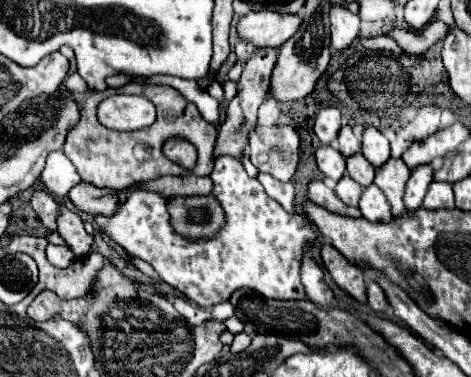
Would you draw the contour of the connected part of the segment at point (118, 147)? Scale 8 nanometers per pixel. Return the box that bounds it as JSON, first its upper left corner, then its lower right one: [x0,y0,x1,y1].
[63,82,217,190]

